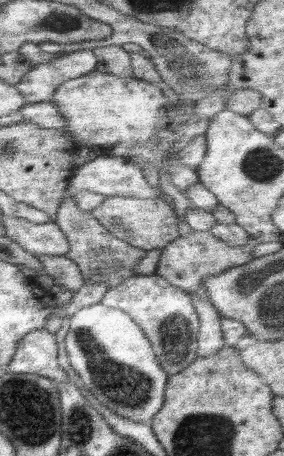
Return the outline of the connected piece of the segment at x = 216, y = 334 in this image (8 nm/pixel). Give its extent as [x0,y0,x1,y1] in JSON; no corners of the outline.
[190,295,225,357]

